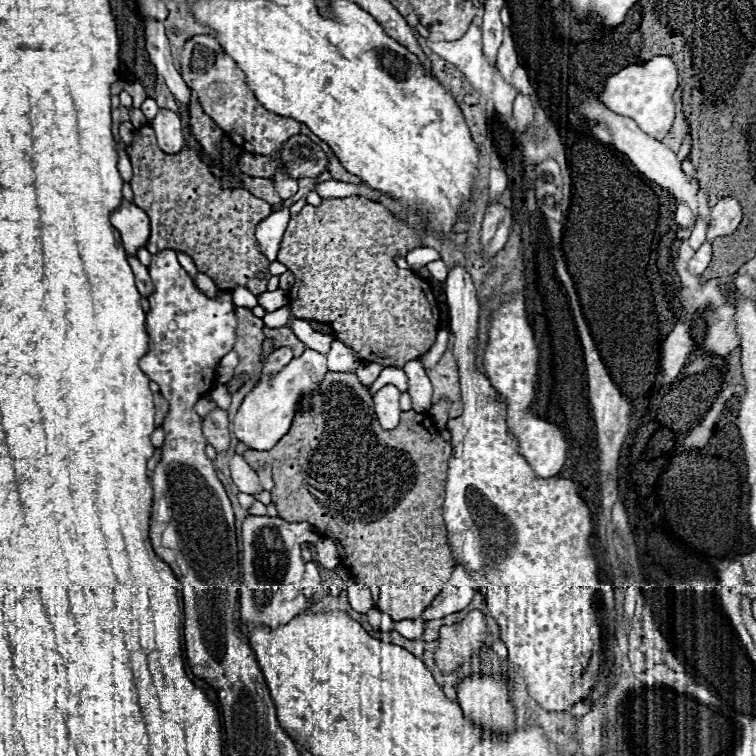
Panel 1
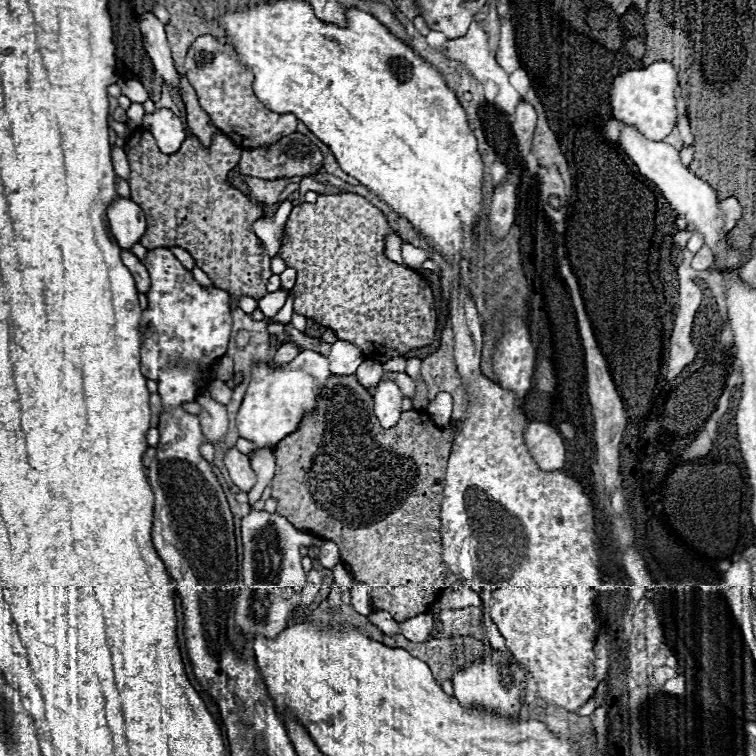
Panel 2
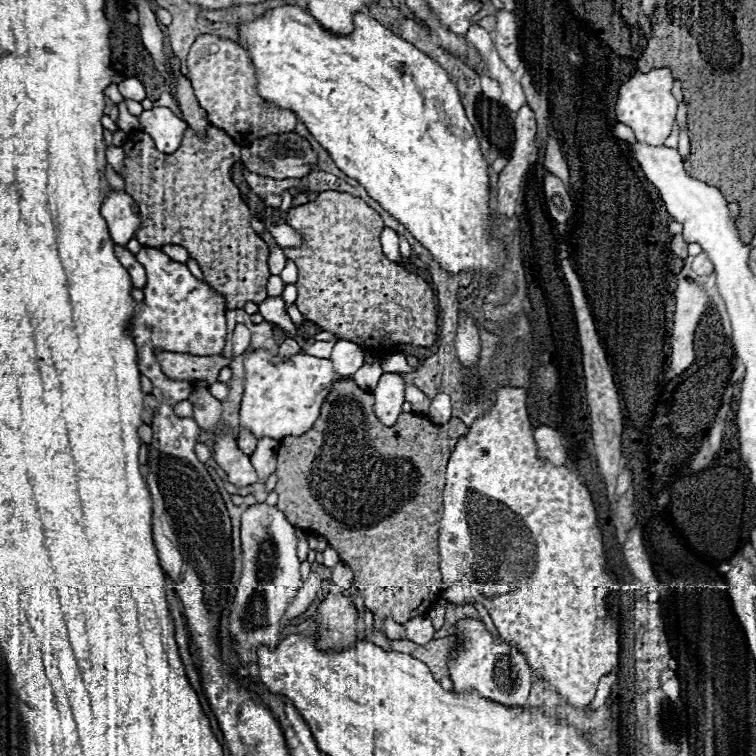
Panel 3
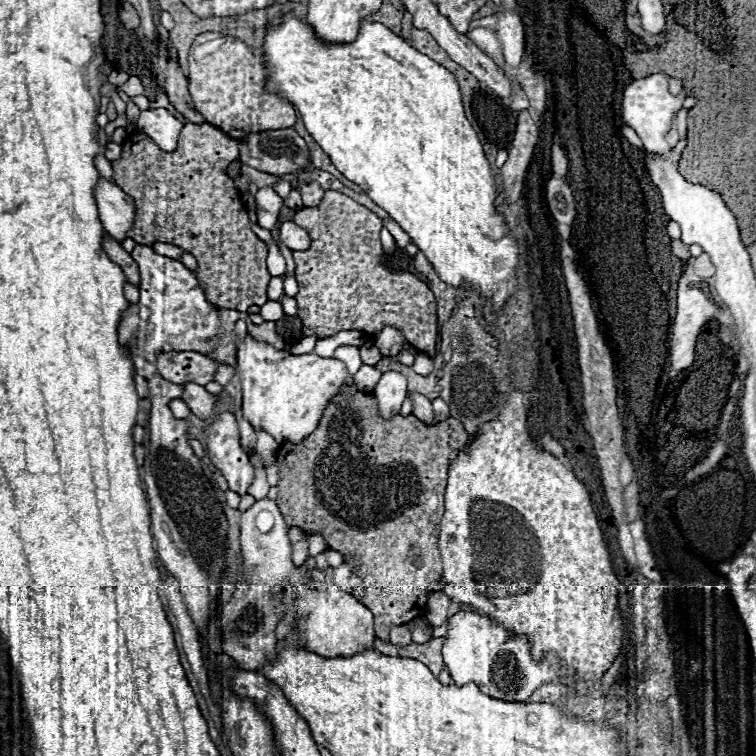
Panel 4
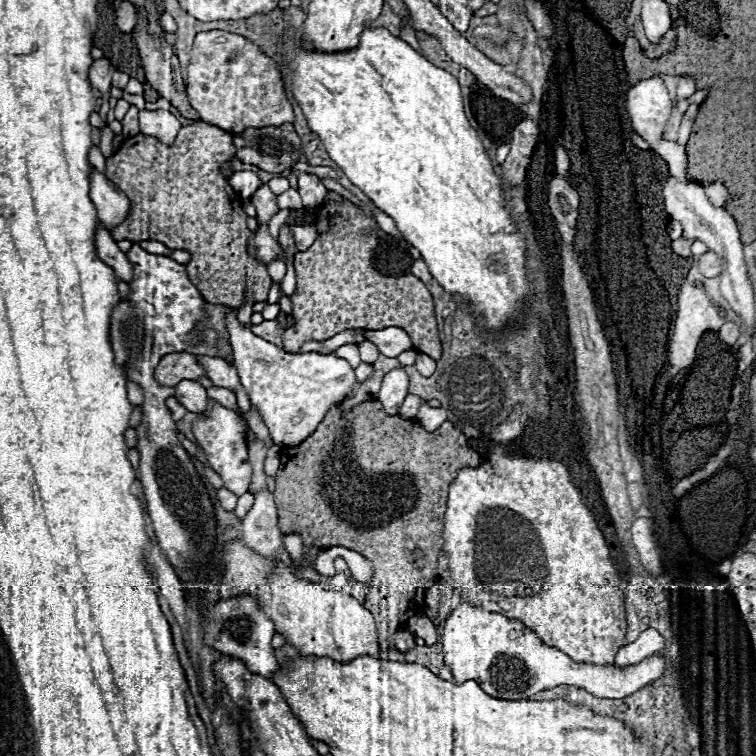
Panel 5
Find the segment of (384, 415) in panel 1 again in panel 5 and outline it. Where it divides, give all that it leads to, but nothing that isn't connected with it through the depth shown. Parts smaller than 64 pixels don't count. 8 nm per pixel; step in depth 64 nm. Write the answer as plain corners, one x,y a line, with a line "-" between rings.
394,368
388,374
384,374
376,400
380,400
380,404
382,404
382,408
388,416
398,414
406,396
408,396
408,376
406,376
406,372
402,368

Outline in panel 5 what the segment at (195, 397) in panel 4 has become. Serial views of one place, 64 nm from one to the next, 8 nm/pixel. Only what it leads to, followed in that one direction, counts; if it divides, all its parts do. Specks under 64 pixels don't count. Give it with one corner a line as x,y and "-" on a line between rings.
182,380
180,384
176,384
176,394
174,398
188,410
188,412
196,412
202,414
208,408
208,394
206,388
194,380

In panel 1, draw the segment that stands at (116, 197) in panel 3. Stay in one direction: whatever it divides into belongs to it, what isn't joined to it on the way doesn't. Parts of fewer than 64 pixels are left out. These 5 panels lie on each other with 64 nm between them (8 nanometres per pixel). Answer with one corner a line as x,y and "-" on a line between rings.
122,202
122,206
112,212
110,222
120,232
128,256
136,256
138,250
146,246
150,234
150,220
136,204

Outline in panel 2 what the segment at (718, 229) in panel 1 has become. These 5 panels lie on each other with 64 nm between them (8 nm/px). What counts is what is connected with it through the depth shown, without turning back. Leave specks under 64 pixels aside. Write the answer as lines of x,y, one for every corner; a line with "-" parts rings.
734,196
722,200
720,210
722,210
726,222
738,222
740,220
740,204
738,204
738,200

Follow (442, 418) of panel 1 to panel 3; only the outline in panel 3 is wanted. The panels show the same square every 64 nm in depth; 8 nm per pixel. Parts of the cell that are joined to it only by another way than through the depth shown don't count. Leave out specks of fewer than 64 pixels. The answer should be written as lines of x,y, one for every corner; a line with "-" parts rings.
438,394
428,410
428,418
434,424
446,424
450,420
450,412
452,412
452,402
448,398
448,394

